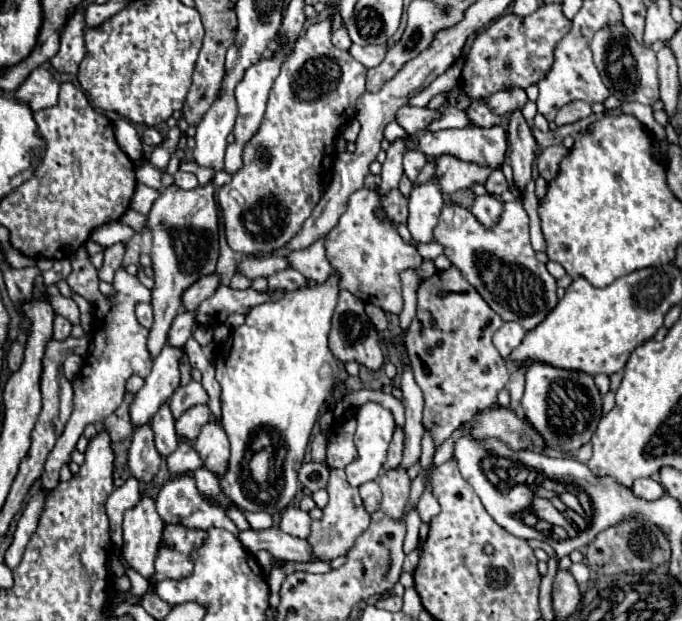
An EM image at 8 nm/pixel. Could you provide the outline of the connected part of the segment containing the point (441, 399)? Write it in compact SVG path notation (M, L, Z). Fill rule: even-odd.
M456 266L436 272L428 282L418 288L418 312L412 320L408 334L404 336L404 346L408 350L416 384L424 392L424 426L432 434L436 446L440 446L454 430L472 420L480 410L488 410L496 404L498 392L508 384L508 368L498 350L492 344L494 332L504 324L504 320L484 302L476 288L460 274Z

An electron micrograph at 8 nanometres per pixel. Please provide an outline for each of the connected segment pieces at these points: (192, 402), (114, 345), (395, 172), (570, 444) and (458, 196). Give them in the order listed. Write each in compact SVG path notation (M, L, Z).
M188 382L188 386L180 386L176 388L176 392L172 394L172 398L168 400L170 410L174 414L174 418L178 420L182 416L182 412L186 412L188 408L196 406L196 404L206 404L208 402L208 394L204 390L204 386L200 382Z
M120 268L116 272L114 288L116 288L114 298L102 296L98 292L98 286L94 288L94 292L96 292L96 298L94 298L94 314L96 314L94 350L92 350L90 358L86 358L88 366L84 366L78 380L72 382L72 386L74 386L74 412L72 412L62 436L58 438L56 446L48 454L44 474L40 478L42 490L52 490L58 486L60 468L70 462L70 454L74 452L76 442L82 436L84 428L88 424L104 422L120 406L120 402L126 394L126 388L124 388L126 380L132 374L146 378L152 370L152 356L150 356L148 346L146 346L148 328L144 328L134 316L134 306L138 302L150 302L152 300L150 290L136 276L130 276L124 268Z
M396 140L396 142L392 142L392 146L388 148L388 158L386 158L386 162L382 164L382 182L380 182L380 186L378 186L378 194L380 196L386 196L392 188L396 188L398 186L398 182L400 182L400 178L402 178L402 174L404 174L404 170L402 170L402 154L406 152L406 146L404 146L404 142L402 140Z
M534 362L526 372L526 390L522 398L522 410L548 442L550 448L570 452L590 442L600 418L602 396L594 384L594 378L586 372L554 368L544 362Z
M464 188L464 190L458 190L454 192L452 196L446 198L446 204L448 206L462 206L462 208L470 208L474 204L474 198L476 194L470 190L470 188Z

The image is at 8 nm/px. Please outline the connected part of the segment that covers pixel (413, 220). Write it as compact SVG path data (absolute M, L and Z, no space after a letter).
M436 178L414 188L408 198L408 230L416 244L432 242L432 230L436 228L440 210L444 206L444 196L436 186Z

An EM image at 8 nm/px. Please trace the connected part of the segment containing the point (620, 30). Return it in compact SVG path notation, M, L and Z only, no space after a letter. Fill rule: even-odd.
M622 22L600 28L592 38L594 64L602 76L604 86L620 102L640 102L652 106L658 100L658 62L656 52L640 42L624 28Z

